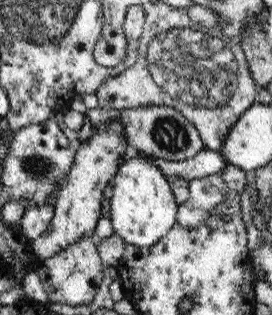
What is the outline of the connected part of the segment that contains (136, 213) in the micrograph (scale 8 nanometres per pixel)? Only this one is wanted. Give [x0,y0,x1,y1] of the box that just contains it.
[108,155,179,249]

